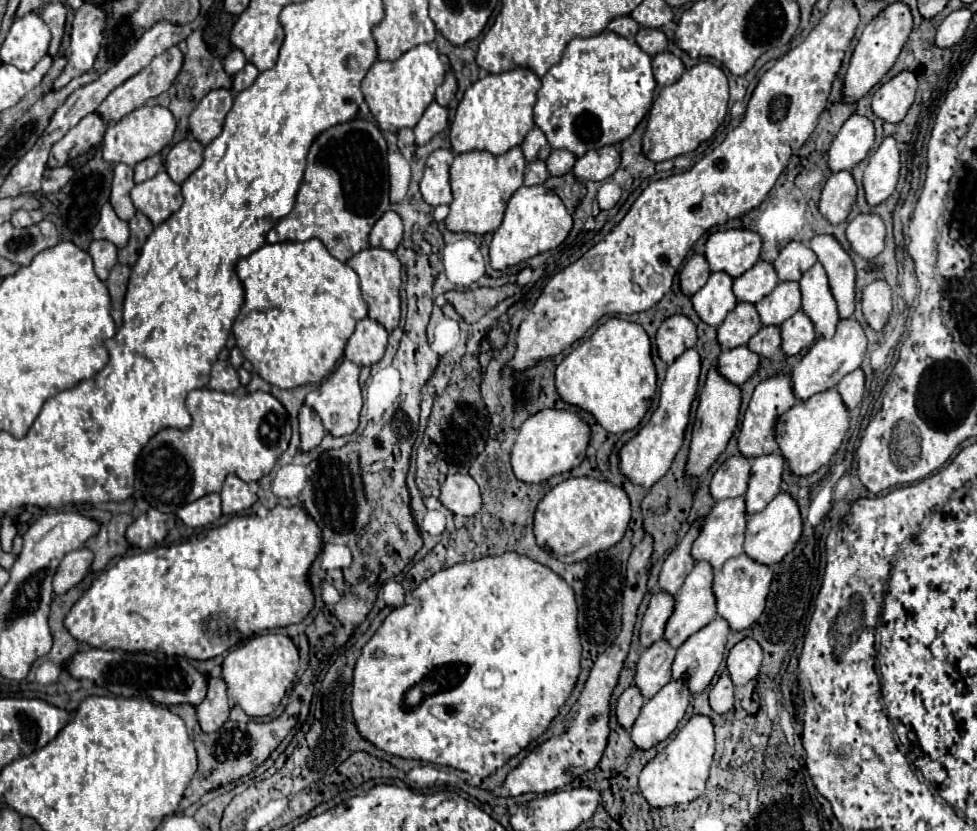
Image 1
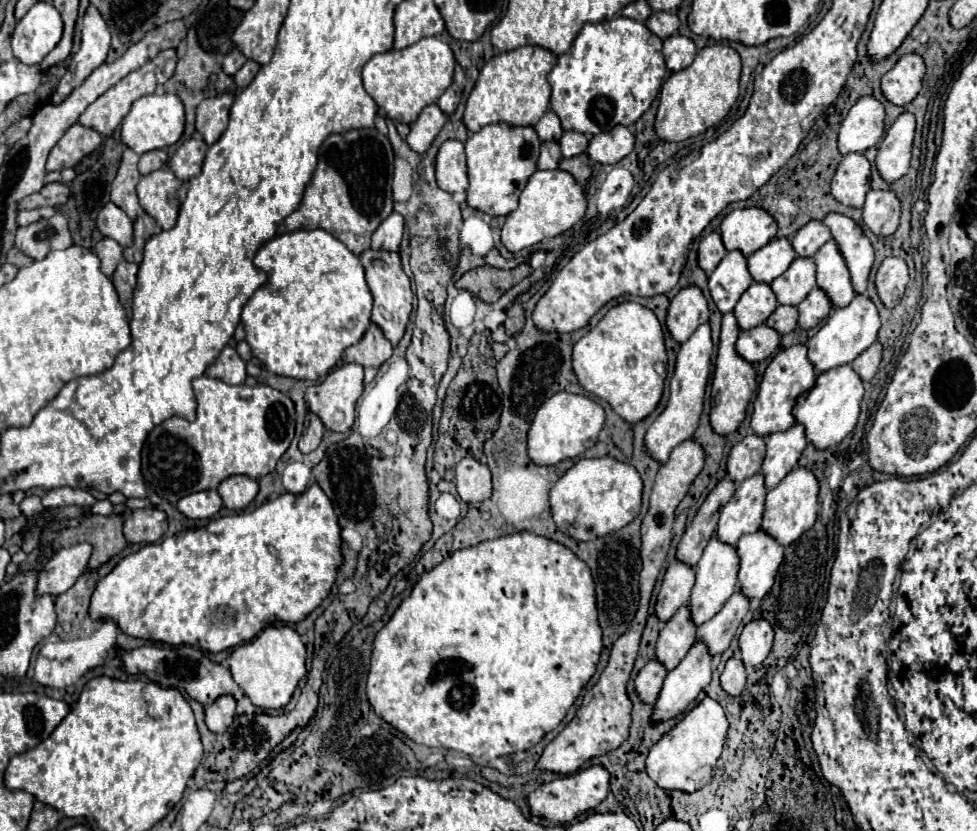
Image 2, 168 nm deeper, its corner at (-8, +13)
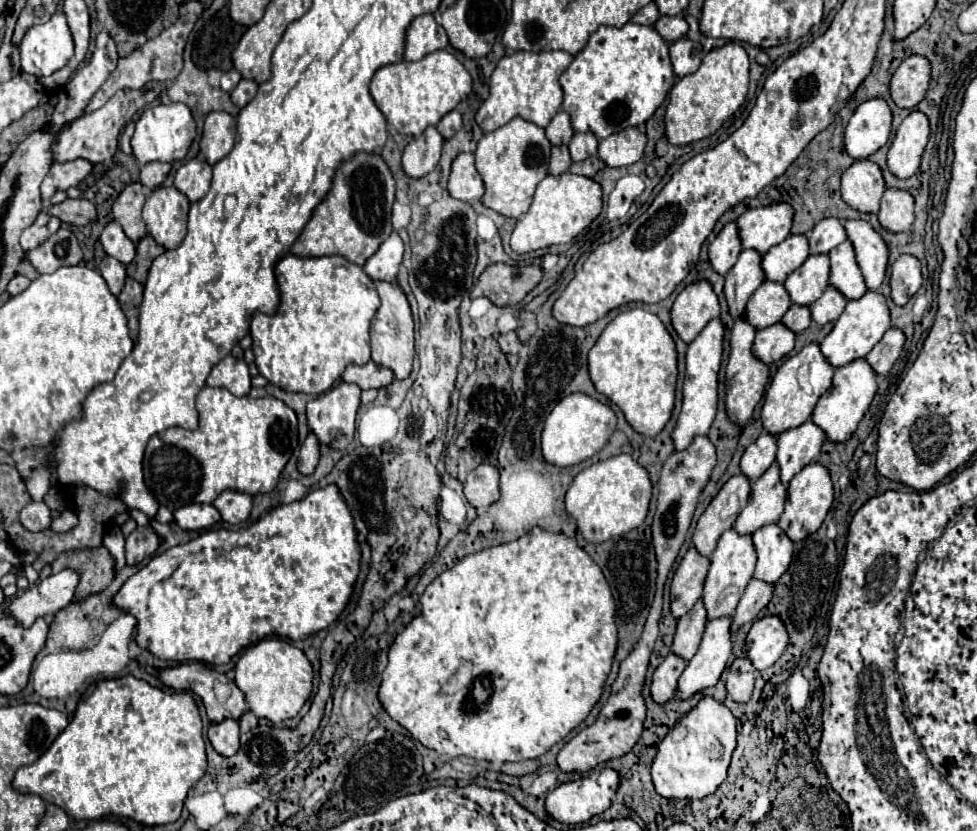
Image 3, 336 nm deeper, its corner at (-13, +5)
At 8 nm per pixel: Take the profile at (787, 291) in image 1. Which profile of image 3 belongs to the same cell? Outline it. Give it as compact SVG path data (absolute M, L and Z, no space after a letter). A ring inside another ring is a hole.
M809 255L807 261L785 279L791 301L797 305L815 303L829 285L829 273L827 255Z

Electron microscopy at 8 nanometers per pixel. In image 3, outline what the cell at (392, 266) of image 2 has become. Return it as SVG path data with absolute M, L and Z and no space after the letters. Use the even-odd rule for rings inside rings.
M377 281L377 293L381 297L381 307L377 309L371 325L371 361L393 371L395 379L407 379L413 363L413 319L407 297L397 283Z

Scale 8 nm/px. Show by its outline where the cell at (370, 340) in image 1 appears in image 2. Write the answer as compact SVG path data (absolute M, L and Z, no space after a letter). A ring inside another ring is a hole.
M370 323L360 343L350 345L346 349L344 361L360 363L362 367L370 367L370 365L380 367L386 359L390 359L390 355L392 355L392 343L384 337L382 329L376 323Z

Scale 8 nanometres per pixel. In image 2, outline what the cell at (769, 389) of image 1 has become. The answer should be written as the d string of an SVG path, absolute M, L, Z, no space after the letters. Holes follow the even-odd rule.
M792 345L786 351L780 351L772 363L766 367L764 377L760 381L760 389L754 401L754 411L752 411L752 431L760 437L768 437L772 433L782 433L788 431L794 425L792 417L792 405L796 397L804 391L808 391L816 381L816 371L812 369L812 363L806 357L806 347L804 345Z

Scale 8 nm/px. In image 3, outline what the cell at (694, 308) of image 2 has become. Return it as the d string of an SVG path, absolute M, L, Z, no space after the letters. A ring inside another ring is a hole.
M709 281L689 283L671 307L673 327L685 343L691 343L715 317L719 317L719 301Z

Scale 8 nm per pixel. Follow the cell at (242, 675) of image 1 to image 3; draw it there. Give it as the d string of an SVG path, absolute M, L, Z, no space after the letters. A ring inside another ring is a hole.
M263 639L245 649L235 665L235 683L243 691L249 711L257 717L281 723L295 717L313 691L313 669L303 651L283 639Z

